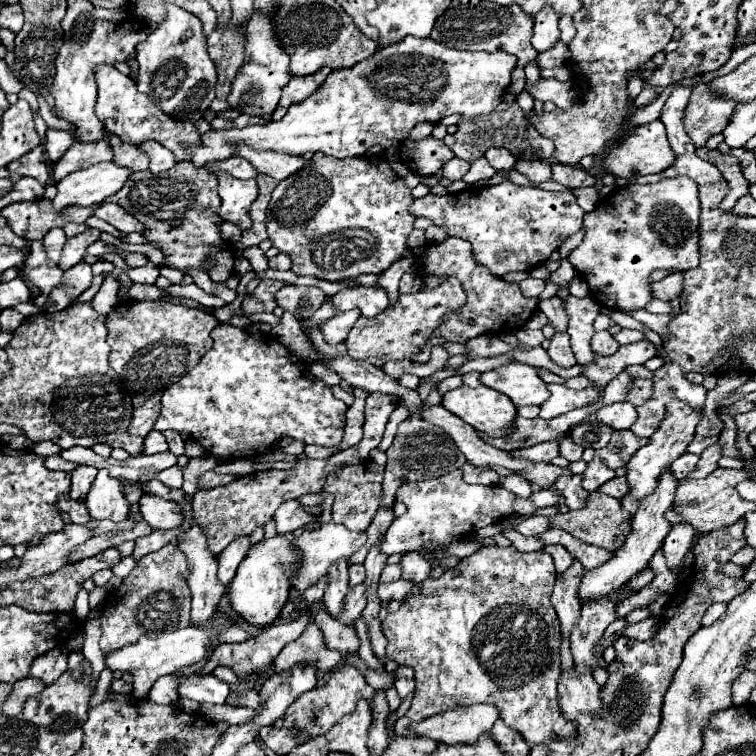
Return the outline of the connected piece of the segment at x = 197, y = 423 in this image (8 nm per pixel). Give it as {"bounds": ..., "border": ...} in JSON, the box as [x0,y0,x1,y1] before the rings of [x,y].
{"bounds":[153,325,347,461],"border":[[[217,325],[211,337],[215,339],[215,345],[203,355],[197,367],[165,389],[161,397],[161,413],[153,430],[187,431],[209,455],[223,461],[262,455],[273,443],[285,437],[299,439],[305,445],[333,447],[341,443],[347,405],[335,399],[331,387],[311,375],[307,365],[289,353],[289,349],[273,335],[239,329],[235,325]]]}

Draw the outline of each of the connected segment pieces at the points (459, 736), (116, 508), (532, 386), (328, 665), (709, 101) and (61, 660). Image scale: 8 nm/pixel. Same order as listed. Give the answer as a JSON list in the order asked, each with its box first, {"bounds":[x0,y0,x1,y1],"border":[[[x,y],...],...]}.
[{"bounds":[411,703,499,743],"border":[[[479,703],[471,707],[457,707],[445,713],[433,715],[411,727],[413,735],[423,735],[445,743],[475,743],[485,731],[491,731],[499,719],[499,709],[491,703]]]},{"bounds":[85,469,129,521],"border":[[[101,469],[93,481],[89,495],[85,497],[89,513],[93,519],[111,519],[125,521],[129,513],[129,503],[121,491],[121,483],[109,475],[107,469]]]},{"bounds":[481,361,547,407],"border":[[[511,361],[497,369],[481,373],[481,383],[499,393],[505,393],[517,407],[541,405],[547,397],[547,385],[537,375],[537,369],[519,361]]]},{"bounds":[273,623,349,673],"border":[[[315,623],[307,625],[299,639],[287,643],[281,653],[275,657],[273,667],[275,673],[283,673],[293,669],[295,665],[313,665],[319,671],[333,671],[341,659],[349,659],[349,653],[339,653],[329,649],[323,641],[323,635]]]},{"bounds":[685,79,737,147],"border":[[[701,79],[693,87],[691,101],[685,113],[685,127],[695,147],[705,145],[711,135],[721,133],[727,127],[735,105],[737,103],[733,99],[725,99],[723,95],[715,93],[711,89],[711,83],[705,79]]]},{"bounds":[29,647,67,685],"border":[[[55,647],[45,655],[39,655],[29,669],[31,677],[39,677],[45,685],[51,685],[67,669],[67,651]]]}]

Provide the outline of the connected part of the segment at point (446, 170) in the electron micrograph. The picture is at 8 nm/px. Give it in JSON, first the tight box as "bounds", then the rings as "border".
{"bounds":[443,157,469,181],"border":[[[453,157],[451,161],[447,161],[443,165],[443,177],[451,179],[451,181],[459,181],[465,175],[465,171],[469,171],[469,163],[459,157]]]}

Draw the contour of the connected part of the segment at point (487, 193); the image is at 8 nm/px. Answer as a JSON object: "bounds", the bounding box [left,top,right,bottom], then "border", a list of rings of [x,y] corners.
{"bounds":[411,179,583,275],"border":[[[509,179],[505,183],[493,185],[493,187],[467,187],[461,193],[449,193],[445,197],[435,197],[427,195],[421,197],[413,203],[411,207],[415,217],[429,217],[435,225],[445,227],[445,231],[453,237],[467,239],[473,247],[473,257],[477,263],[485,265],[493,275],[505,275],[511,271],[529,271],[539,263],[545,263],[549,255],[559,247],[557,239],[553,239],[557,233],[559,235],[573,235],[581,229],[581,219],[583,219],[583,209],[577,205],[577,199],[571,191],[545,191],[539,187],[521,187],[511,183]]]}

